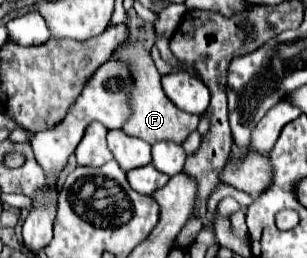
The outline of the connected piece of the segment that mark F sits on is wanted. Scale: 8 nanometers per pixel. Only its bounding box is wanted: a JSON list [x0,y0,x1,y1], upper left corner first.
[123,43,199,145]

